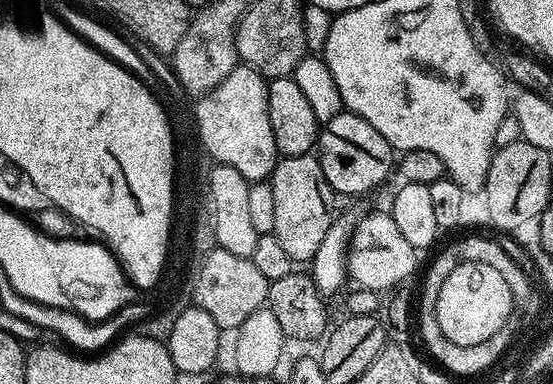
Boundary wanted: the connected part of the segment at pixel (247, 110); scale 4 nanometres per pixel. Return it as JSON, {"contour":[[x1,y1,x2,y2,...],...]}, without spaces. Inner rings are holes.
{"contour":[[240,63,215,89,202,94,196,101,199,102,193,105,193,121,195,117,202,152,211,156,215,163,237,167,248,183,268,180,281,154,275,146,273,127,269,123,267,81,263,74]]}

